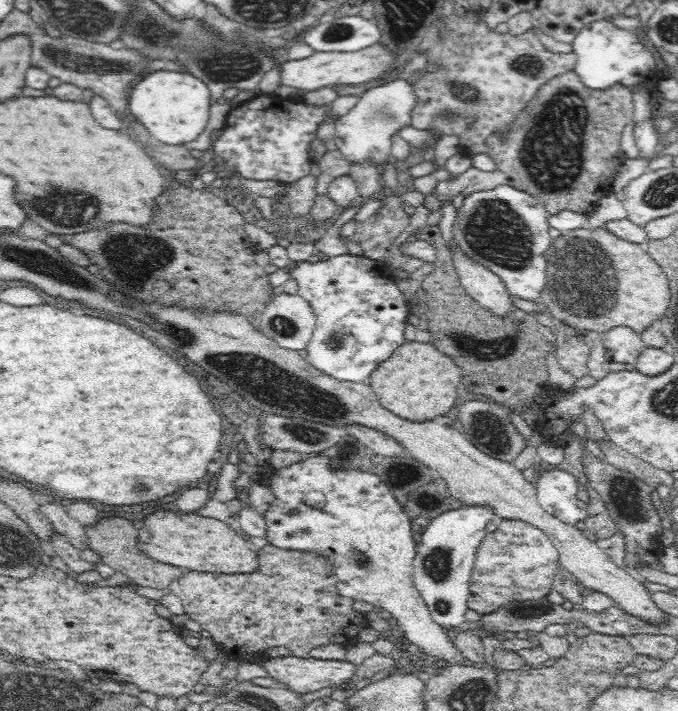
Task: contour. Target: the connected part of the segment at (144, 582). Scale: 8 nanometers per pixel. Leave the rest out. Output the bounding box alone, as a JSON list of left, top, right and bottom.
[86,518,186,593]

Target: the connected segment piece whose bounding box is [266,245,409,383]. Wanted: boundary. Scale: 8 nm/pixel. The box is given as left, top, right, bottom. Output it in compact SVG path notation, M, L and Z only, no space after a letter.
M280 245L271 246L266 250L270 263L278 270L283 270L289 279L295 282L297 295L305 300L311 310L313 323L312 334L306 344L305 359L309 364L330 377L350 382L367 382L370 373L387 361L404 342L404 335L408 326L408 300L395 278L383 263L344 254L332 256L326 260L310 262L310 260L293 260L287 255L286 248Z

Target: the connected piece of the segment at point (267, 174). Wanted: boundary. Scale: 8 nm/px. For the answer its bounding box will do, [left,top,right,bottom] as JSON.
[211,91,338,186]

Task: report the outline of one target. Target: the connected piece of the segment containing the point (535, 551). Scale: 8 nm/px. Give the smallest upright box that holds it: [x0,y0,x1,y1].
[467,520,559,614]

